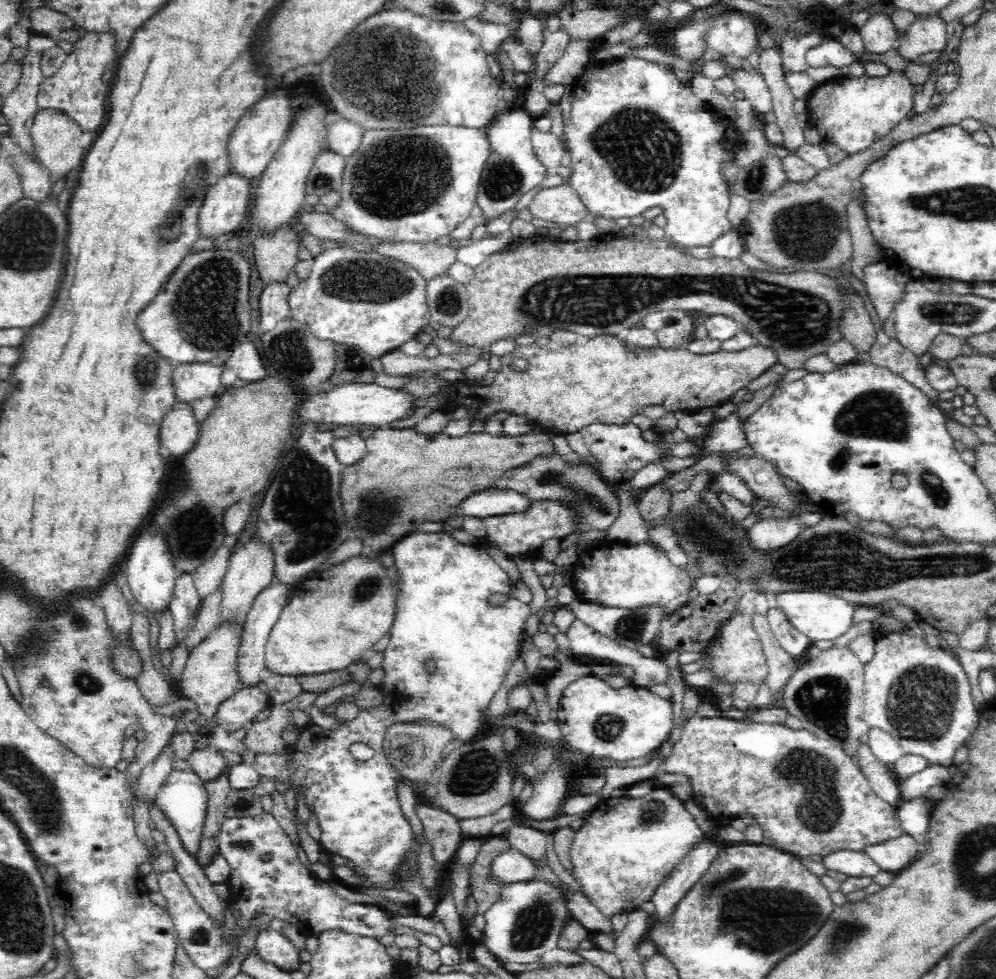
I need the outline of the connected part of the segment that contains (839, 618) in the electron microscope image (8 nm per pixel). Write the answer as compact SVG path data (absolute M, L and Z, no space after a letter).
M818 590L785 592L774 596L772 602L784 609L790 623L802 634L810 637L812 643L818 640L834 641L838 636L842 636L852 626L852 616L856 608L850 601Z

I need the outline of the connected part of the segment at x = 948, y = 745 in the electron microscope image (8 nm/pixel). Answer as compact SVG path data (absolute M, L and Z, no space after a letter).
M882 632L875 637L876 652L874 652L874 658L864 664L864 684L863 684L863 717L866 724L870 727L878 727L880 730L886 731L893 736L893 739L903 748L906 755L921 756L926 760L928 765L940 765L946 769L954 764L954 754L956 750L962 746L962 742L966 742L970 734L972 734L978 726L979 711L976 711L976 707L972 703L972 696L970 695L970 683L968 675L962 668L960 661L952 654L944 651L942 648L934 648L926 643L924 637L910 636L904 634L894 634L893 632Z

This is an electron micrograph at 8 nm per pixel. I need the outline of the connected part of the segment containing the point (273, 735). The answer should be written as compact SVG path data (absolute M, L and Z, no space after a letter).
M301 691L290 702L280 705L271 705L272 716L264 721L256 721L242 735L241 743L248 750L256 753L270 754L282 752L287 744L281 738L282 732L290 722L290 716L294 710L305 710L314 704L318 693Z

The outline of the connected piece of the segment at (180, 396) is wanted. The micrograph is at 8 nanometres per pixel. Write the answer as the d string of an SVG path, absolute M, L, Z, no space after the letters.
M216 363L178 365L170 377L176 402L192 407L192 402L215 396L220 388L223 368Z

